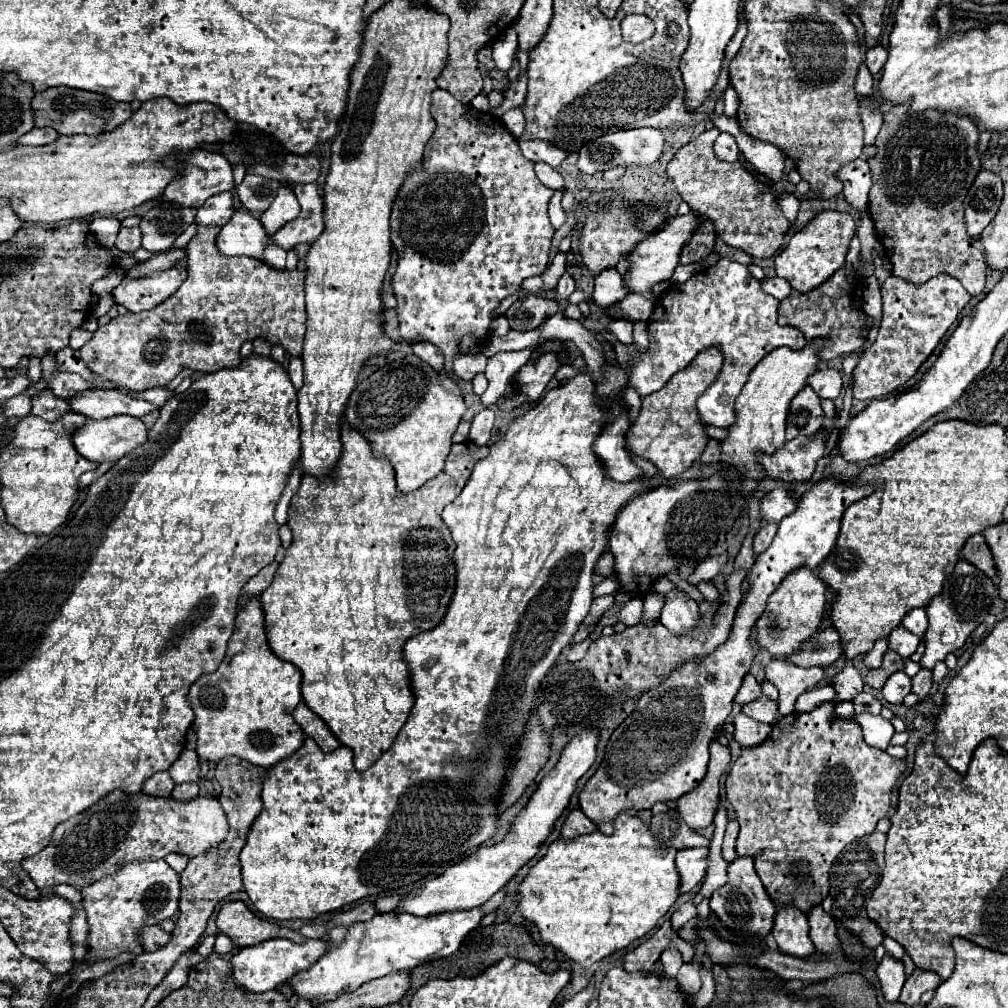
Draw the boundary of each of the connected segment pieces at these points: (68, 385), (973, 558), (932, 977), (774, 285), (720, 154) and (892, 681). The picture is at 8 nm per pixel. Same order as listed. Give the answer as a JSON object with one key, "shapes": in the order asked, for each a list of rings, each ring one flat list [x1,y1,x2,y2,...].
{"shapes":[[[46,352,40,360,42,364,42,378,48,380,48,388,58,396,58,398,70,398,76,392,88,390,90,384,84,382,80,376,74,376,70,372,60,372,58,364,56,364,56,354,54,352]],[[974,534,962,548,962,558,974,564,978,570,982,570,986,576,990,576,994,582,998,582,998,572,994,566,994,558,990,552,990,546,986,544,982,534]],[[916,968,916,970,908,976,908,980,906,980,906,984,904,984,902,994,900,994,898,1000,904,1002,904,1004,908,1004,908,1006,914,1006,914,1004,920,1002,920,996,922,996,924,992,936,990,942,982,944,982,944,980,942,980,936,972]],[[774,276,774,278,764,278,764,280,760,280,760,284,762,284,762,290,766,292,766,294,770,294,770,296,774,296,774,298,778,298,778,300,782,300,782,298,786,298,788,294,790,294,790,284,784,280,784,278,778,278,778,276]],[[722,132,716,142,714,142,714,154,718,160,724,160,724,162,734,162,738,158,738,146,736,146,736,140,732,134,726,134]],[[894,672,884,688,882,688,882,694,884,694,884,700,890,702,890,704,902,704,904,696,910,694,910,676,906,676,904,672]]]}

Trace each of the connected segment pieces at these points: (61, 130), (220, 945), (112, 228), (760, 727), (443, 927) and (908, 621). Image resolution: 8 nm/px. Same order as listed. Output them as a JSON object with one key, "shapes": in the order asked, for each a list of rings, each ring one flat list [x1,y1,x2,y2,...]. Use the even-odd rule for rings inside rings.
{"shapes":[[[48,88,44,92,38,92,32,102,34,120,38,128,52,126,58,134,102,134,108,130,114,130,122,122,126,122,132,116,130,104,126,102,114,102,102,94,84,92,76,88]],[[218,934,216,936,216,944,214,944,214,952,216,954,226,956,226,954,232,952,232,948,234,948,234,944,232,944,232,940,228,936,224,936,224,934]],[[94,218,90,222,90,232,102,246,114,246,118,230,120,230,120,220,114,218]],[[744,714,736,716,734,718,734,726,736,726,736,732,734,732,734,740,742,746,742,748,754,748,754,746,760,746,766,742,766,738,770,736,772,732,772,726,770,724,762,724,762,722,756,722]],[[480,908,458,910,450,914,434,914,434,918,414,918,412,914,376,914,370,922,354,924,346,940,340,946,330,944,330,950,310,970,296,974,290,984,300,998,308,998,312,1006,318,1002,330,1002,350,990,356,990,364,982,382,978,394,972,412,970,424,962,452,956,464,936,474,930,482,920]],[[916,608,916,610,910,610,904,620,902,620,902,626,906,630,910,630,912,634,924,638,926,634,926,628,928,628,928,616,926,616,926,610,924,608]]]}

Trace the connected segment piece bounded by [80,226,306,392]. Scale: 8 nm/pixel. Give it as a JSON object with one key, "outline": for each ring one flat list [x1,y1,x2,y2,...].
{"outline":[[198,226,196,236,188,244,188,278,166,302,142,314,128,312,124,316,116,316,92,334,92,338,80,348,80,358,88,364,90,370,94,370,94,374,114,382,116,386,142,392,148,388,166,386,184,368,202,372,234,368,240,362,242,342,254,340,256,336,264,336,272,344,282,342,284,350,288,350,292,356,302,354,302,340,306,330,304,274,300,270,276,270,266,262,248,256,222,256,214,246,220,228]]}

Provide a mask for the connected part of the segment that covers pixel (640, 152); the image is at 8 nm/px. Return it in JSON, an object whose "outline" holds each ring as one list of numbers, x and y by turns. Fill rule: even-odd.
{"outline":[[638,128,638,130,620,130,612,134,604,134,590,144,582,146,580,158,578,158,578,168,584,174,602,174,614,166,630,168,630,166,652,166,658,162,666,146,664,134,656,128]]}

